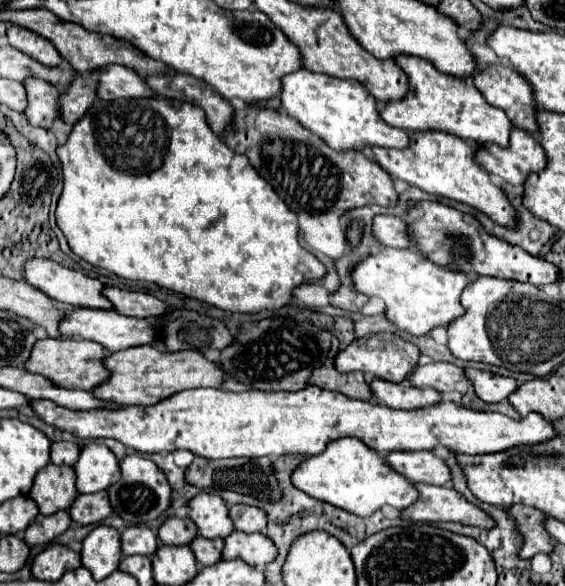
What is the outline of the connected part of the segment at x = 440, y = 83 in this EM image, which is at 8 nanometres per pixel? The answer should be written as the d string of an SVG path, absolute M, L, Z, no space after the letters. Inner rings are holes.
M399 55L395 63L405 71L409 79L409 87L403 99L383 103L383 107L379 109L379 115L385 123L405 129L409 133L419 129L445 131L461 139L473 139L477 145L497 143L505 147L509 143L511 121L501 109L485 101L485 97L477 91L471 79L441 73L427 59L413 57L413 55Z

